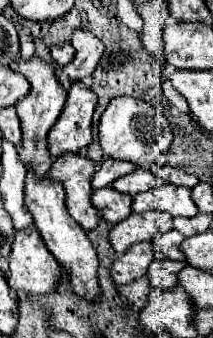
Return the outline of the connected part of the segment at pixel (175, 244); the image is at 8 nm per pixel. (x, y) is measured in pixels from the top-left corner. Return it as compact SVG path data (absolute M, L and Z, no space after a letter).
M168 231L168 233L162 233L158 235L152 243L154 243L154 249L158 255L166 257L166 259L174 259L174 261L184 261L184 255L180 251L180 243L184 241L184 237L178 233L178 231Z

